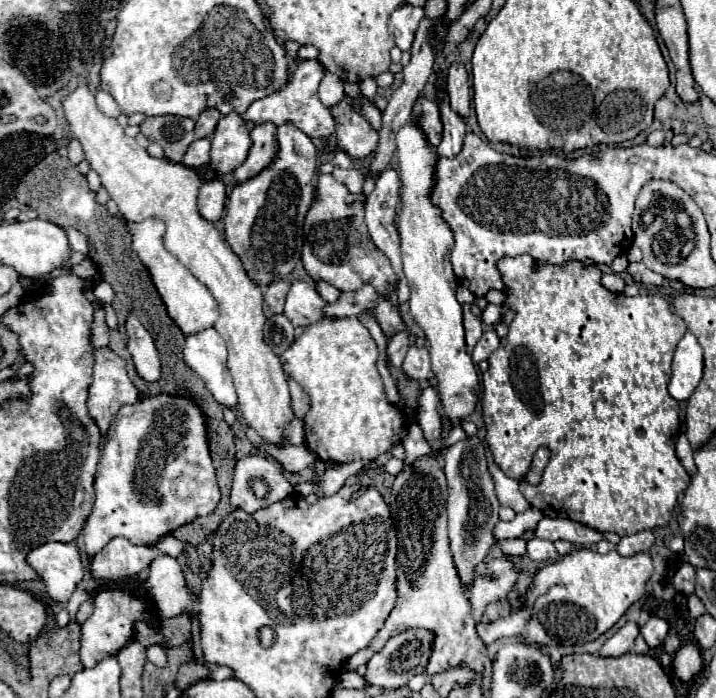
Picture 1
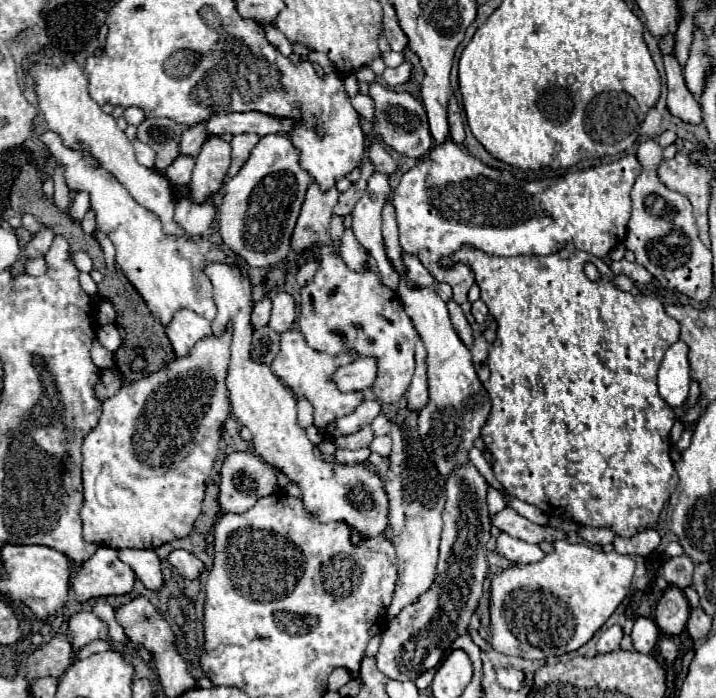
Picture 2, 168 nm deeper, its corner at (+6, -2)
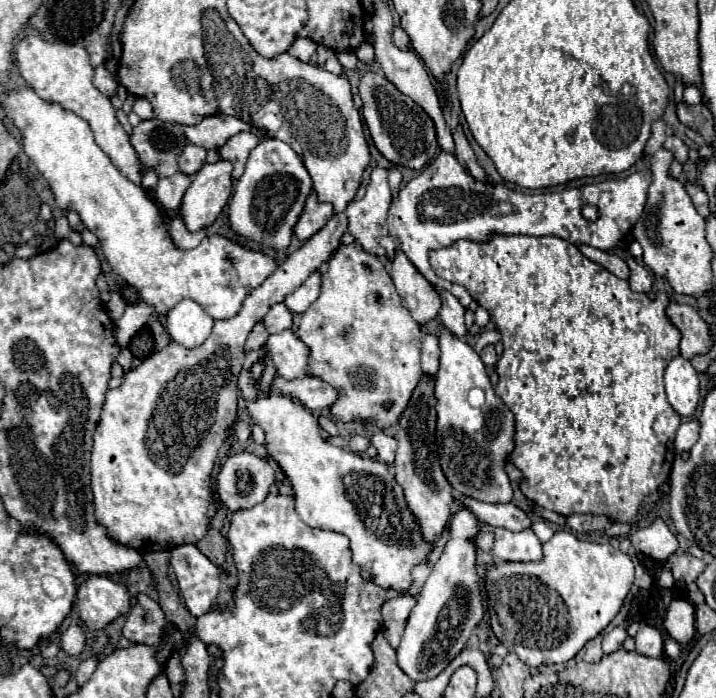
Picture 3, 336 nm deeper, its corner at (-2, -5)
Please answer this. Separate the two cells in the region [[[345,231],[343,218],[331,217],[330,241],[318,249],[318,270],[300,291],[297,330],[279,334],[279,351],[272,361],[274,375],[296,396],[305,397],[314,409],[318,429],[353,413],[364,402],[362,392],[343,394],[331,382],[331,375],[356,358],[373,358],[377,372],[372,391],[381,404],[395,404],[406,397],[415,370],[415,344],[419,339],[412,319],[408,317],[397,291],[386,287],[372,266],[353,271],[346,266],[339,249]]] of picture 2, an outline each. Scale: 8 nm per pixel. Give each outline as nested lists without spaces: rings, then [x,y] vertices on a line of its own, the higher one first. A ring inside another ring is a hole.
[[[331,217],[330,241],[318,249],[318,270],[300,291],[298,330],[306,343],[328,355],[353,352],[359,359],[373,358],[377,372],[372,391],[381,404],[395,404],[406,397],[415,370],[415,344],[419,339],[397,291],[386,287],[372,266],[353,271],[346,266],[339,249],[345,231],[343,218]]]
[[[291,329],[279,334],[279,351],[269,367],[271,367],[274,375],[280,378],[282,384],[287,385],[296,396],[305,397],[310,401],[314,409],[313,425],[318,429],[325,430],[329,423],[339,419],[339,417],[350,415],[360,403],[365,401],[362,392],[343,394],[335,387],[335,383],[331,382],[331,375],[339,367],[349,365],[356,358],[356,354],[353,352],[335,356],[318,352],[306,343],[300,330]]]

